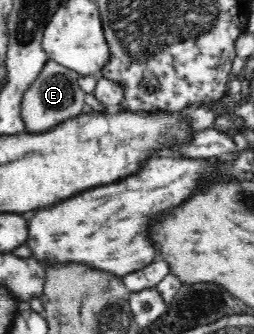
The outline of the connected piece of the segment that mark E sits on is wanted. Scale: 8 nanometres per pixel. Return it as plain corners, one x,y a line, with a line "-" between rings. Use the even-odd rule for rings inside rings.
48,60
37,79
22,93
20,102
20,116
26,132
38,134
48,132
67,118
82,112
86,94
78,87
77,78
80,76
73,70

